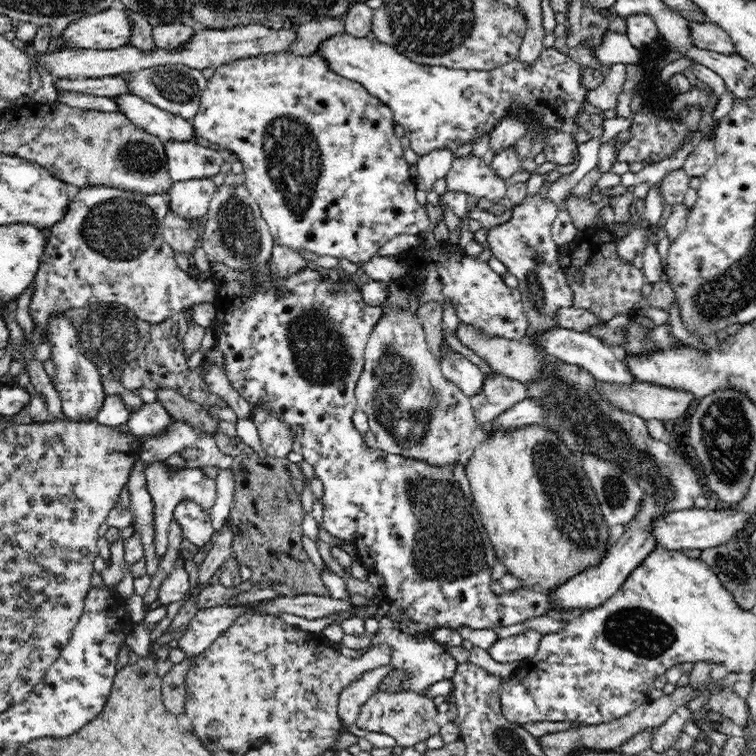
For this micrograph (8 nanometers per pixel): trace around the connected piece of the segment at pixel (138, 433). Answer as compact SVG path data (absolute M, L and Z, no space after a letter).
M160 403L144 404L138 411L132 411L128 427L136 438L162 435L173 426L173 419Z

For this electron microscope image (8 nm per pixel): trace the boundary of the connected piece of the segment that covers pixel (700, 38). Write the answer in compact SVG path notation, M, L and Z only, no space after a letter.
M689 22L692 42L702 49L711 49L712 52L732 55L736 53L730 35L722 27L712 22L700 24Z

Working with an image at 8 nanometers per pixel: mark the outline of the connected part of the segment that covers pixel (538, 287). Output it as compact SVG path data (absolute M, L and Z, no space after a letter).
M527 195L527 200L514 205L510 220L489 228L487 242L492 252L493 260L499 260L506 270L518 278L517 290L523 296L525 313L528 319L527 338L534 334L544 334L550 328L560 328L554 319L556 312L572 306L574 291L570 289L566 275L558 263L559 246L553 241L551 226L557 217L557 206L550 198Z

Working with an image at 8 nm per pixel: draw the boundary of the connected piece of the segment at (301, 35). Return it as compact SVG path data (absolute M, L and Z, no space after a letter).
M334 17L327 20L310 21L296 26L296 42L285 51L294 56L313 56L321 48L322 40L346 32L342 17Z

